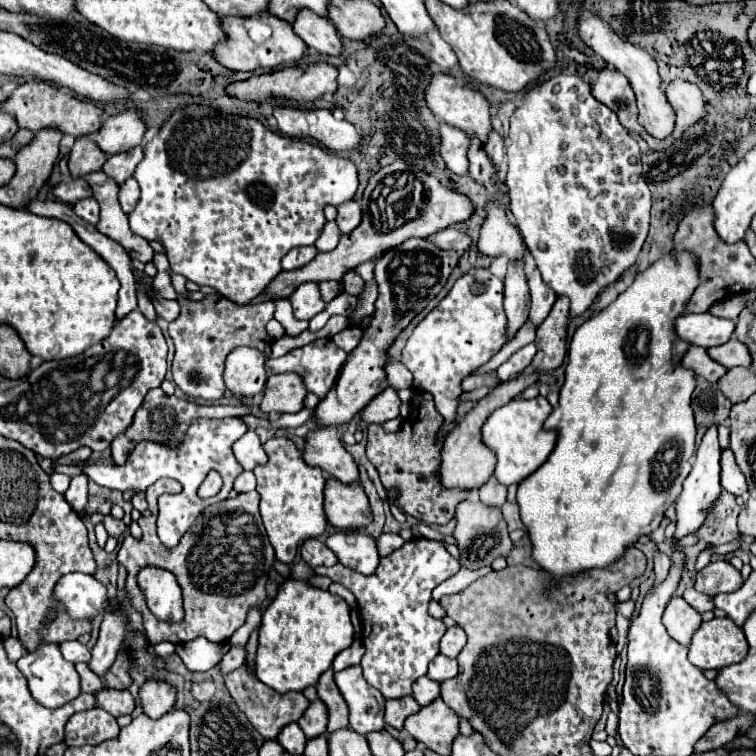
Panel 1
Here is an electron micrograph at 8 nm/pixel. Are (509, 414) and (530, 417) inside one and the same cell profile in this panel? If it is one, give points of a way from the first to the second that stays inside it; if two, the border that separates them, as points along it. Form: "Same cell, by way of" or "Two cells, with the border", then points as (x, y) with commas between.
Same cell, by way of (518, 419)

